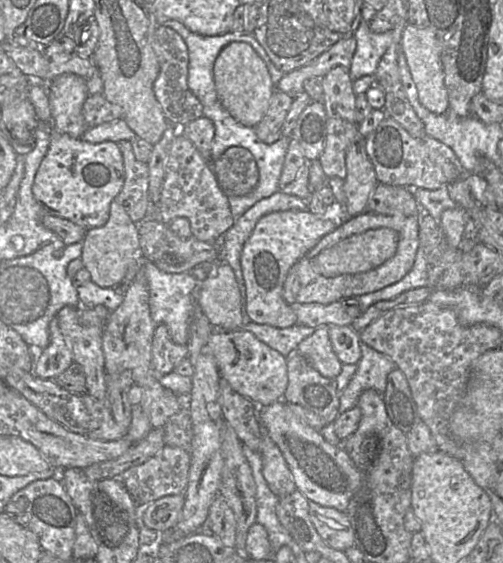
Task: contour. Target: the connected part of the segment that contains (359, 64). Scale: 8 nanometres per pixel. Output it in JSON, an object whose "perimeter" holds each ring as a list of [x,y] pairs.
{"perimeter":[[[361,20],[354,37],[356,50],[349,68],[352,81],[362,76],[374,76],[380,59],[392,43],[391,31],[374,33],[364,20]]]}

